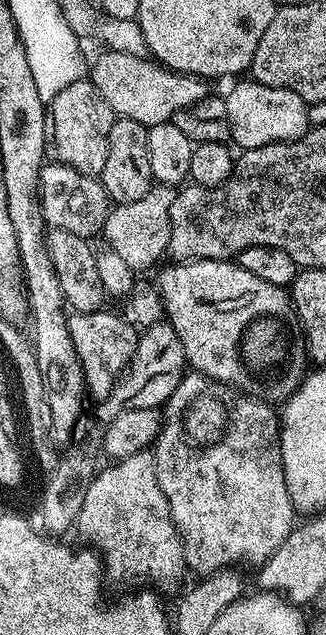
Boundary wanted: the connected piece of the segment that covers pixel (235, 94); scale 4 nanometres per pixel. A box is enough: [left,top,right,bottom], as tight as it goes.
[225,80,310,151]

